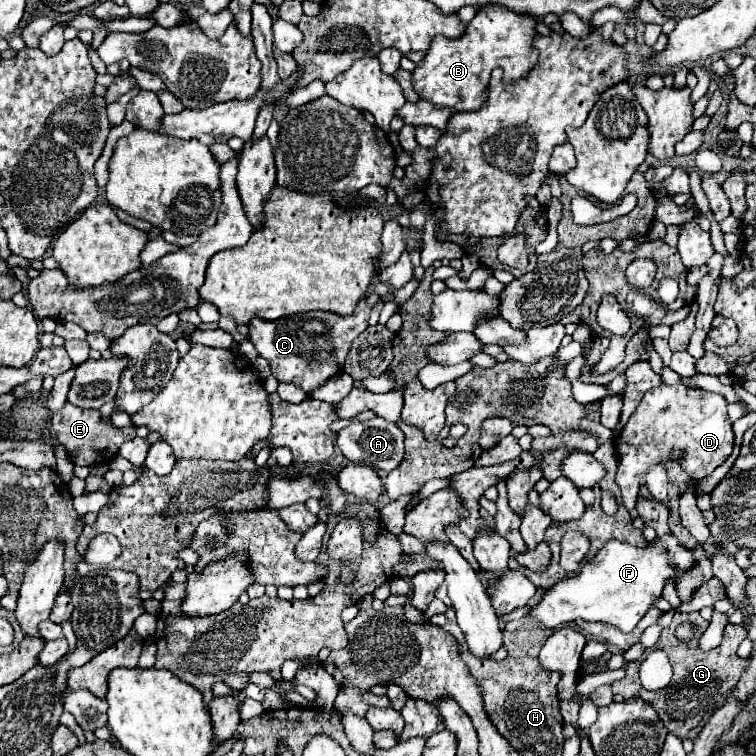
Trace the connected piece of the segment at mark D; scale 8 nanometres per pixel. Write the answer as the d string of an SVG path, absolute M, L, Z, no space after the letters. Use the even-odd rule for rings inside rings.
M658 385L650 389L624 429L614 437L614 451L618 461L616 483L620 487L623 504L626 509L636 507L640 487L652 487L656 501L666 499L668 491L668 471L664 461L676 461L684 467L690 477L704 479L706 475L694 473L712 473L722 465L734 447L734 433L726 413L726 399L720 393L710 393L704 389L690 389L684 385ZM674 451L682 451L682 457L674 459Z

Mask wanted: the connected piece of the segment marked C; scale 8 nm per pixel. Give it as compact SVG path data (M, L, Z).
M366 295L356 305L350 317L338 317L338 313L314 311L314 313L296 313L294 317L282 317L278 321L262 321L254 317L250 321L250 341L254 343L260 357L270 363L272 375L278 381L292 383L300 387L306 395L322 387L330 377L340 373L352 341L368 327L370 305Z

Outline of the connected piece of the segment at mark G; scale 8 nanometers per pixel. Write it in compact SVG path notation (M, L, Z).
M700 617L698 623L700 623L698 625L698 633L692 639L690 647L684 645L682 641L678 641L674 637L674 627L676 625L670 625L668 629L662 629L662 635L660 635L660 651L666 651L668 653L670 663L674 667L674 677L672 677L672 681L670 681L668 687L658 689L654 693L654 691L648 691L648 689L644 689L640 685L638 667L640 667L640 661L642 659L638 659L634 663L628 663L626 665L626 677L612 683L612 691L614 693L620 693L624 699L638 697L638 699L654 705L654 709L658 709L658 717L662 717L662 723L666 725L666 729L670 733L674 733L676 737L680 737L680 739L684 739L684 737L696 739L698 737L698 733L706 725L708 717L718 707L724 705L728 691L740 681L742 673L746 671L746 665L750 663L750 659L742 659L736 653L738 651L738 645L746 639L746 629L742 625L728 623L726 625L726 631L724 631L724 637L722 637L722 643L718 647L710 649L710 651L702 651L700 645L698 645L698 639L706 631L708 621Z

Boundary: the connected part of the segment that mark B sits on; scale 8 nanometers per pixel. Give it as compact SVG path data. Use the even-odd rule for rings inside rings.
M484 5L474 19L466 25L466 31L458 39L446 39L442 35L432 39L432 45L420 65L412 73L414 89L420 97L436 107L448 107L452 111L476 111L486 101L486 87L492 69L500 67L506 81L522 79L538 63L534 53L534 39L538 37L536 19L532 15L514 13L502 9L502 5Z

